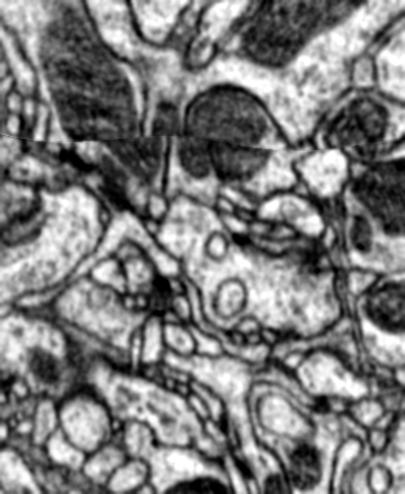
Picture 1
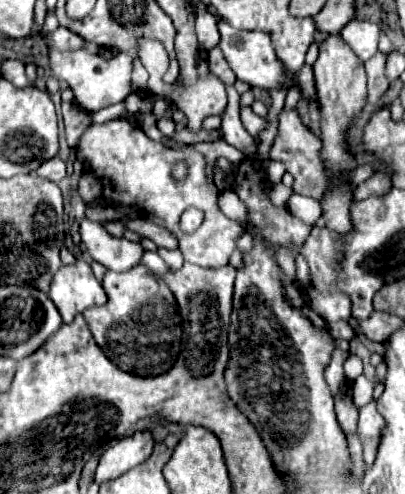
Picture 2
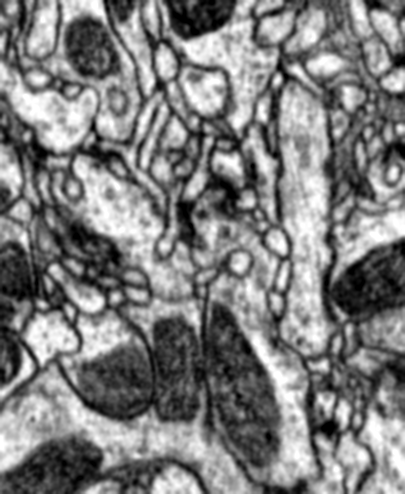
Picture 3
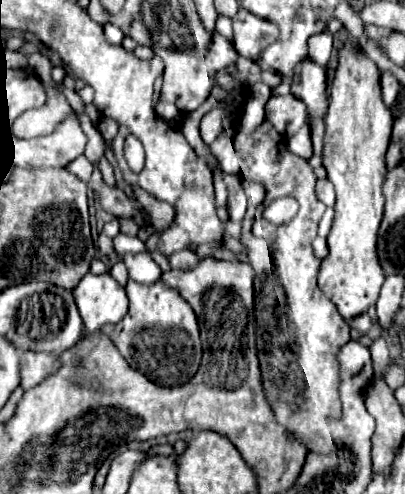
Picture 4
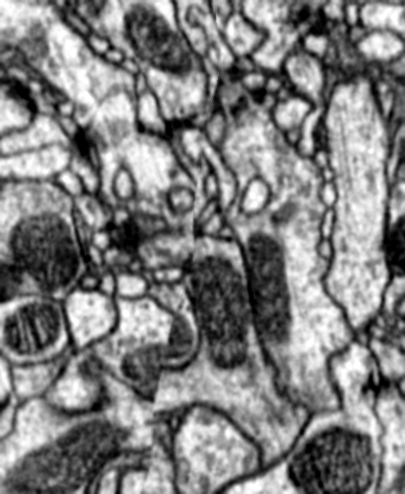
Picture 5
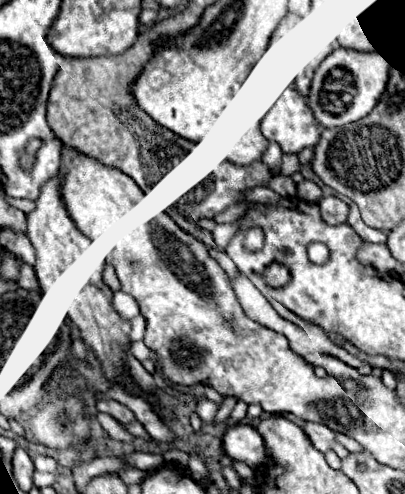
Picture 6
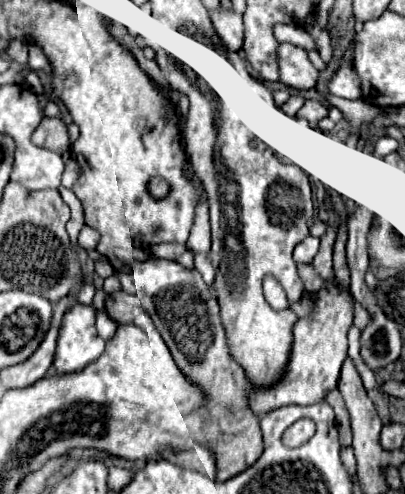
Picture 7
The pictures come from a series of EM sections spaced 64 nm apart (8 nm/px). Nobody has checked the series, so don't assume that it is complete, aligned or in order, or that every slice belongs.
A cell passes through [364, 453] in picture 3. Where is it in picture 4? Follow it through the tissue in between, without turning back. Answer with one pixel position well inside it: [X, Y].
[392, 425]

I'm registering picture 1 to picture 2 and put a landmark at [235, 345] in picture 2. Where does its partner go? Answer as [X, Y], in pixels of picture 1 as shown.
[131, 129]

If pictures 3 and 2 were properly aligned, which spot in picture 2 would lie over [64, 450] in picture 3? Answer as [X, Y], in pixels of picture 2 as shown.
[88, 409]

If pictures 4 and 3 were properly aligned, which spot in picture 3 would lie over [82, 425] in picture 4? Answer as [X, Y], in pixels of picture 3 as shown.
[42, 465]

